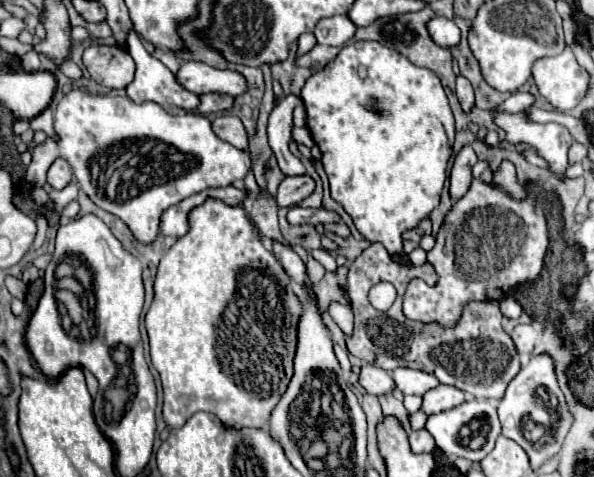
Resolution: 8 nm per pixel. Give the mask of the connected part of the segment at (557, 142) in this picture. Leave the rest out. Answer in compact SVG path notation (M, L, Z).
M492 108L492 120L496 128L504 130L504 138L510 144L524 142L538 156L542 156L548 164L548 172L556 178L564 176L566 170L566 154L570 144L574 142L570 132L560 124L538 124L528 120L528 112L508 114L504 110Z

